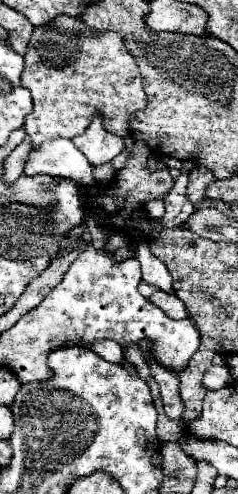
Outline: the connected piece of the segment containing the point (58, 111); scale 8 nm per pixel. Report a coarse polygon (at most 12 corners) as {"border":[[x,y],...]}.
{"border":[[63,16],[35,28],[21,84],[33,148],[97,110],[129,136],[139,66],[113,32]]}

